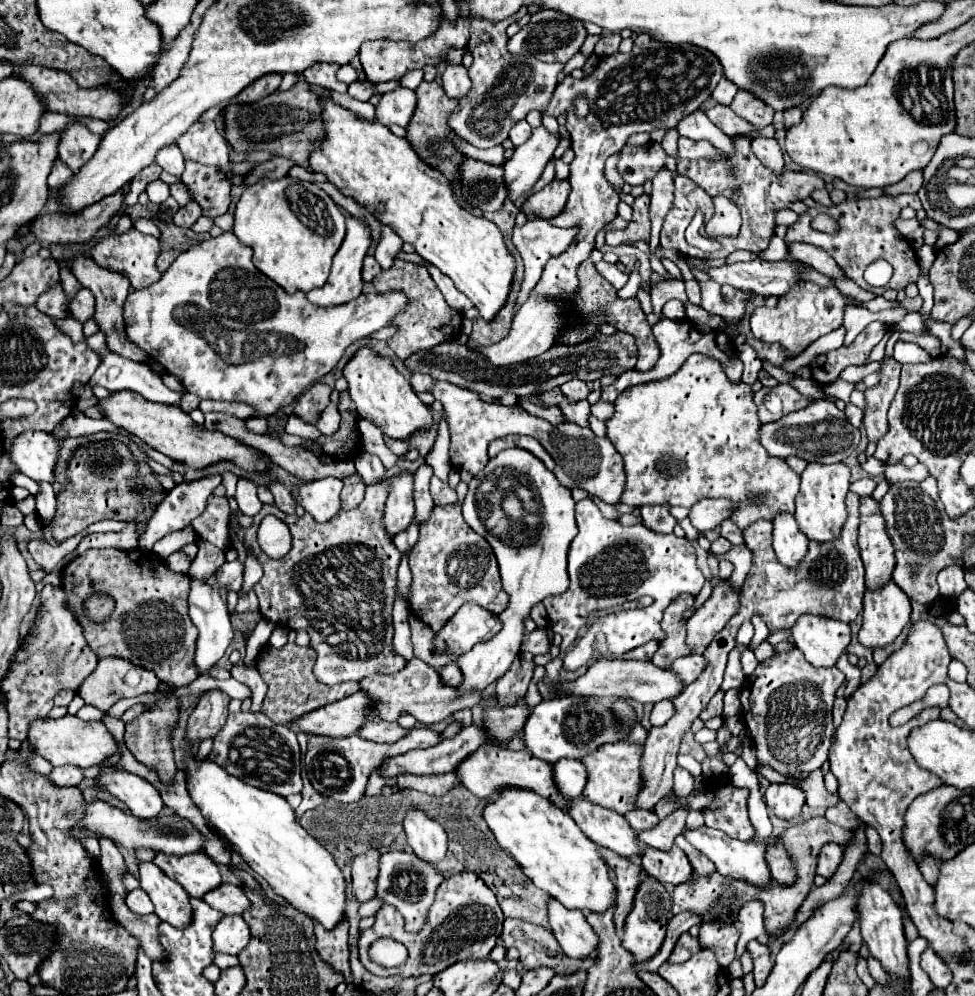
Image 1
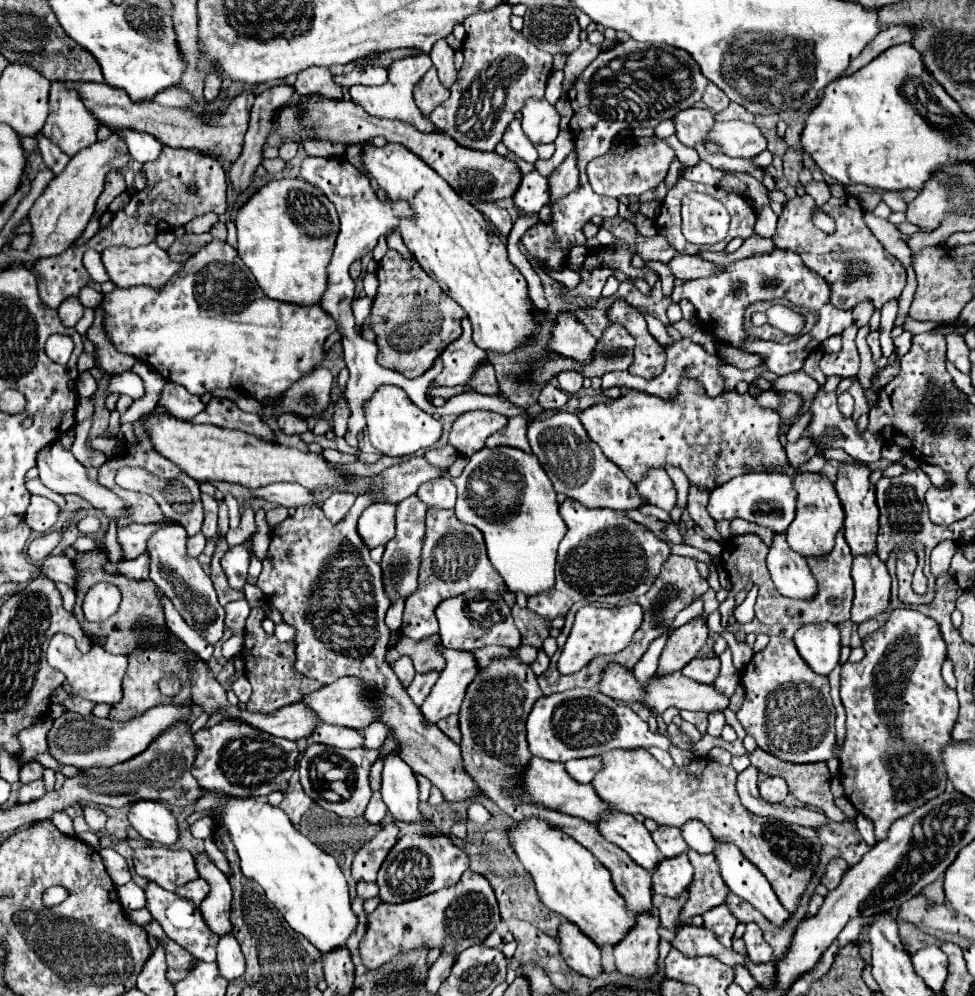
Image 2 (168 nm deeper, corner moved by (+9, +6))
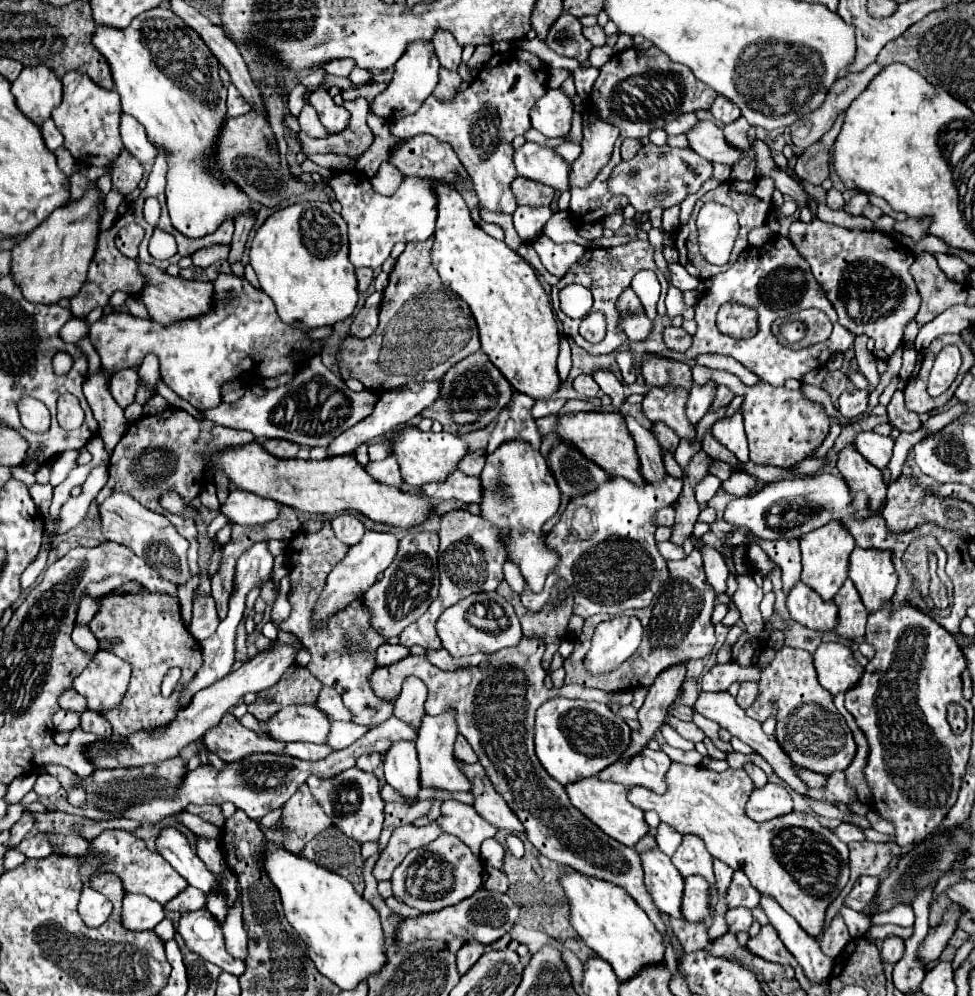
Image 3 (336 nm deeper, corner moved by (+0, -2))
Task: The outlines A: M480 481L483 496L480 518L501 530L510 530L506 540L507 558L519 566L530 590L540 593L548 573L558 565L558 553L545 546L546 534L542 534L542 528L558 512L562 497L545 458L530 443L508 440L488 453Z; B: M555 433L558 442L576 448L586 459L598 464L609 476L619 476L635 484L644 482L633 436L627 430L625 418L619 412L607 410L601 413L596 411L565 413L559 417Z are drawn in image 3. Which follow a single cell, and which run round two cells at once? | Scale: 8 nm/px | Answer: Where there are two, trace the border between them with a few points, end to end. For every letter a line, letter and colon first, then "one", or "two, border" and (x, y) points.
A: one
B: one

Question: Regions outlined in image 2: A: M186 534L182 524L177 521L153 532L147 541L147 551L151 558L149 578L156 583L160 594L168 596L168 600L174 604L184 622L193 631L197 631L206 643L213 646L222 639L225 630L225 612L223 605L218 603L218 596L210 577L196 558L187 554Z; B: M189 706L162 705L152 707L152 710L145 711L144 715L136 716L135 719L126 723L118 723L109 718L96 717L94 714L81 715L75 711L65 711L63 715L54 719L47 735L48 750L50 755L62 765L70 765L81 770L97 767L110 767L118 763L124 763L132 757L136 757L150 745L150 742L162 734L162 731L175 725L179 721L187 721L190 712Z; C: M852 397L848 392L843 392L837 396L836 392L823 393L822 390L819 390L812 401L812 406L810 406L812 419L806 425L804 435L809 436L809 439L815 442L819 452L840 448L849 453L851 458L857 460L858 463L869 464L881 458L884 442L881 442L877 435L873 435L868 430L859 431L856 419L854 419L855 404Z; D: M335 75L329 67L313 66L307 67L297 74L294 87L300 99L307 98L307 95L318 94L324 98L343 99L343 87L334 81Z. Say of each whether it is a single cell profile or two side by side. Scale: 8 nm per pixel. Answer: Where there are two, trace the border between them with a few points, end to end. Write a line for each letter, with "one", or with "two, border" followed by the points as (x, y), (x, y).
A: one
B: one
C: two, border (837, 396), (837, 408), (844, 415), (853, 418)
D: one

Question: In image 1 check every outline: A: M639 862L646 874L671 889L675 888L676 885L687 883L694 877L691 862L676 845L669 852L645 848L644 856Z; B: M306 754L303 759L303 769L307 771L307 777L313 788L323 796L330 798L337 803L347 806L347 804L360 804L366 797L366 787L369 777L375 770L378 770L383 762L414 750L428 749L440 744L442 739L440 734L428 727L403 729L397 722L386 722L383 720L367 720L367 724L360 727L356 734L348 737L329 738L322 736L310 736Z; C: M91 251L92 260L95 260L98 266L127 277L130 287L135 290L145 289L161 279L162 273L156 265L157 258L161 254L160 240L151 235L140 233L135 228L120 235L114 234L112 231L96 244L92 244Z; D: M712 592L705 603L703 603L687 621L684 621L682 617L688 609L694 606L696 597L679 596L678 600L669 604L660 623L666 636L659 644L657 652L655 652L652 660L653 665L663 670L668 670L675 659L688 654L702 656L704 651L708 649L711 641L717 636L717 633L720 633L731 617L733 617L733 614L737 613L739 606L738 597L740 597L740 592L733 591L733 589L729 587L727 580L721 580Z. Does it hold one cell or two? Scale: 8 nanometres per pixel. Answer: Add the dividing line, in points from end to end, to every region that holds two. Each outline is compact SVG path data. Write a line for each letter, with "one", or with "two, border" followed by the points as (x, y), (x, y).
A: one
B: two, border (410, 730), (392, 742), (382, 743), (361, 739), (356, 733)
C: one
D: two, border (685, 621), (684, 643), (690, 653)

